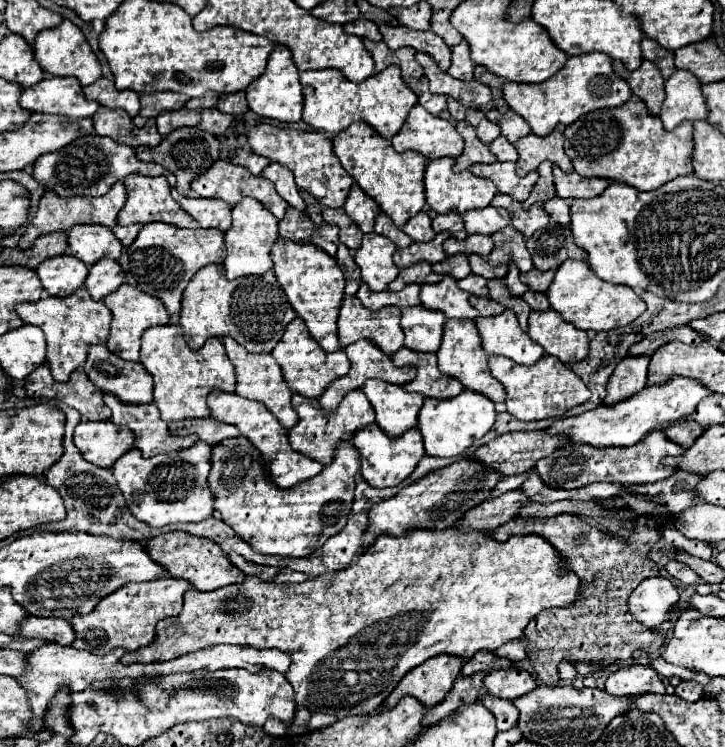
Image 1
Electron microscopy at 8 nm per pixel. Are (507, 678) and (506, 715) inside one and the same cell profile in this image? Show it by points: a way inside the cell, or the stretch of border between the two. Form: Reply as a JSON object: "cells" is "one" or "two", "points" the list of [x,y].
{"cells":"two","points":[[486,693],[495,695],[495,697],[501,699],[508,699],[509,701],[513,702]]}

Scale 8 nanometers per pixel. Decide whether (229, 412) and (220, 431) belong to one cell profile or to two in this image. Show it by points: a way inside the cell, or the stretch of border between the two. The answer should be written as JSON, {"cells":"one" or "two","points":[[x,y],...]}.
{"cells":"two","points":[[210,416],[213,417],[214,420],[222,421],[226,424],[235,425],[235,427],[237,427],[237,429],[239,429],[240,431],[240,436]]}

